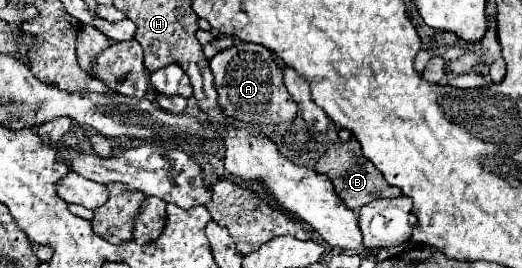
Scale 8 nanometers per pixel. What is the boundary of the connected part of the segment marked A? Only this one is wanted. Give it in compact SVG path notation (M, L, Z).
M238 42L236 46L218 52L210 60L210 70L218 90L218 102L226 116L246 124L282 124L294 120L298 106L290 98L282 82L280 66L268 48L252 42Z

